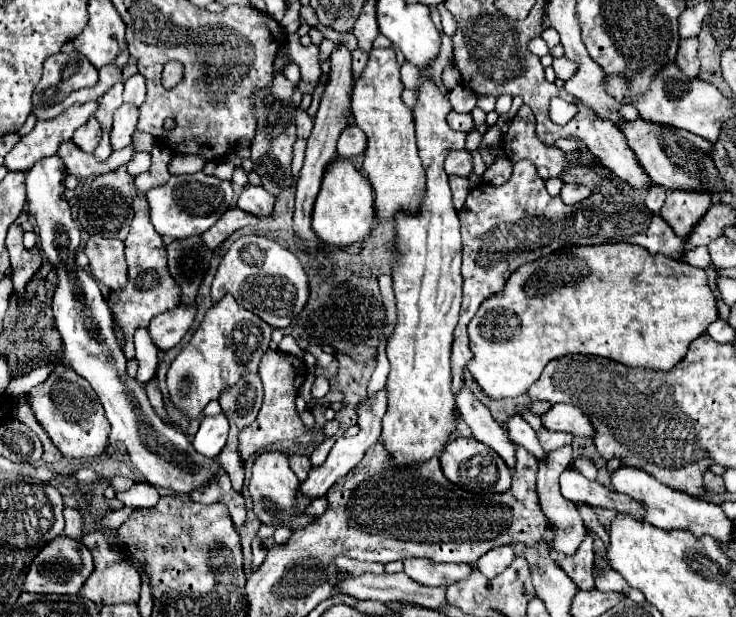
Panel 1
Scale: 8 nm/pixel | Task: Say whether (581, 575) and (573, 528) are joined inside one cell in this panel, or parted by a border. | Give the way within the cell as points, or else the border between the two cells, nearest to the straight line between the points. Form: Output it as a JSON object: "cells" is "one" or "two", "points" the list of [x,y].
{"cells":"two","points":[[554,555],[560,553],[566,557],[574,556],[581,542],[584,542],[586,533],[588,533]]}

